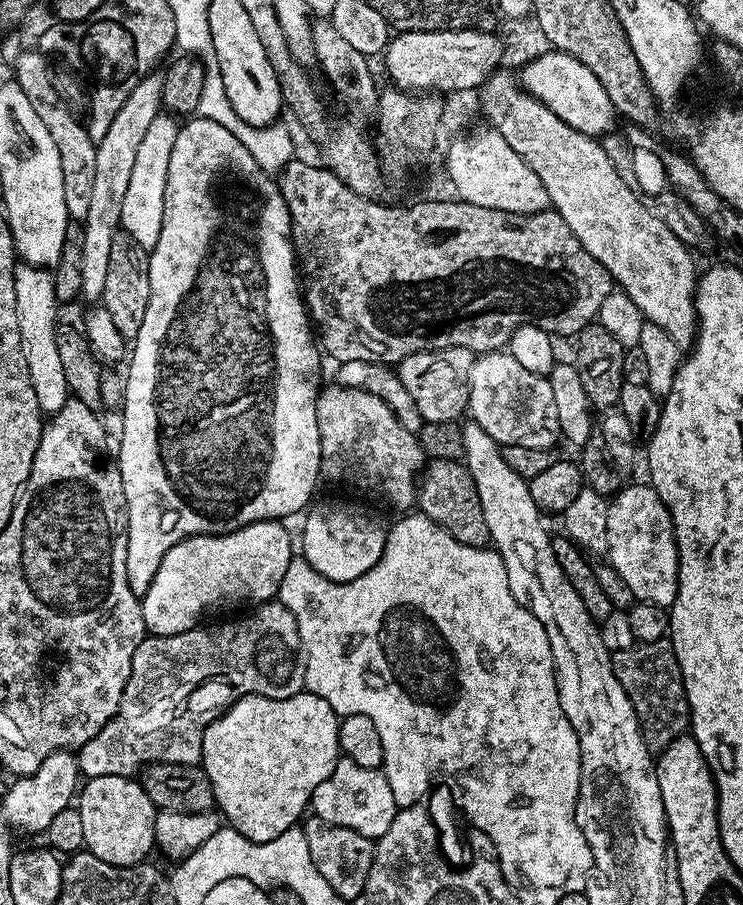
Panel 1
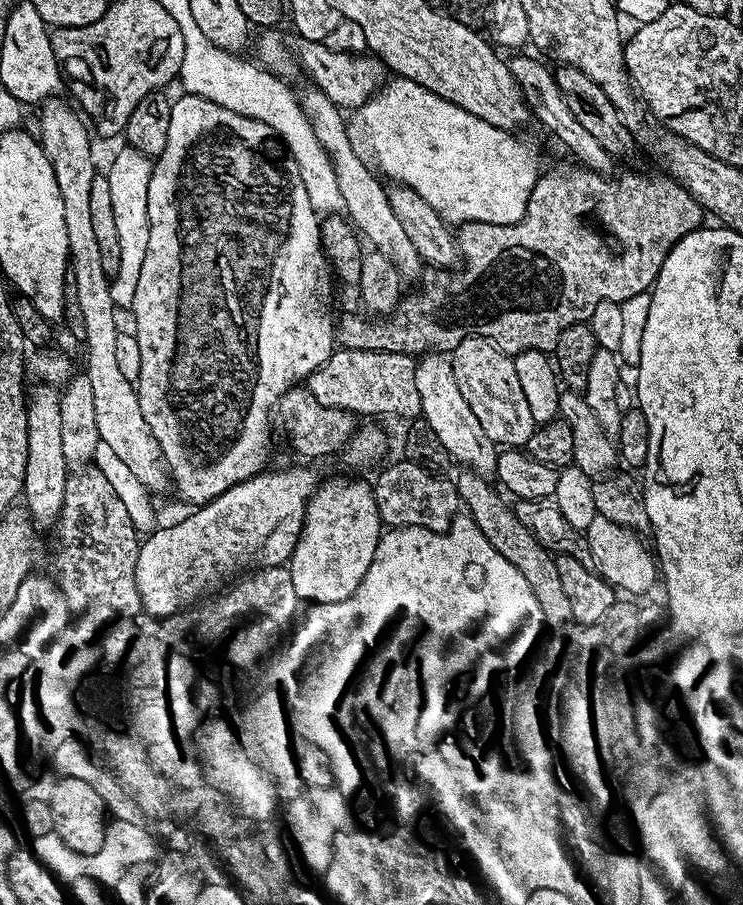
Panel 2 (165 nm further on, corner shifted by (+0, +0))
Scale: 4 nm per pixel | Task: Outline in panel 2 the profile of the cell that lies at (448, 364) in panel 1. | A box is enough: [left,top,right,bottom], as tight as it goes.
[306,347,421,418]

